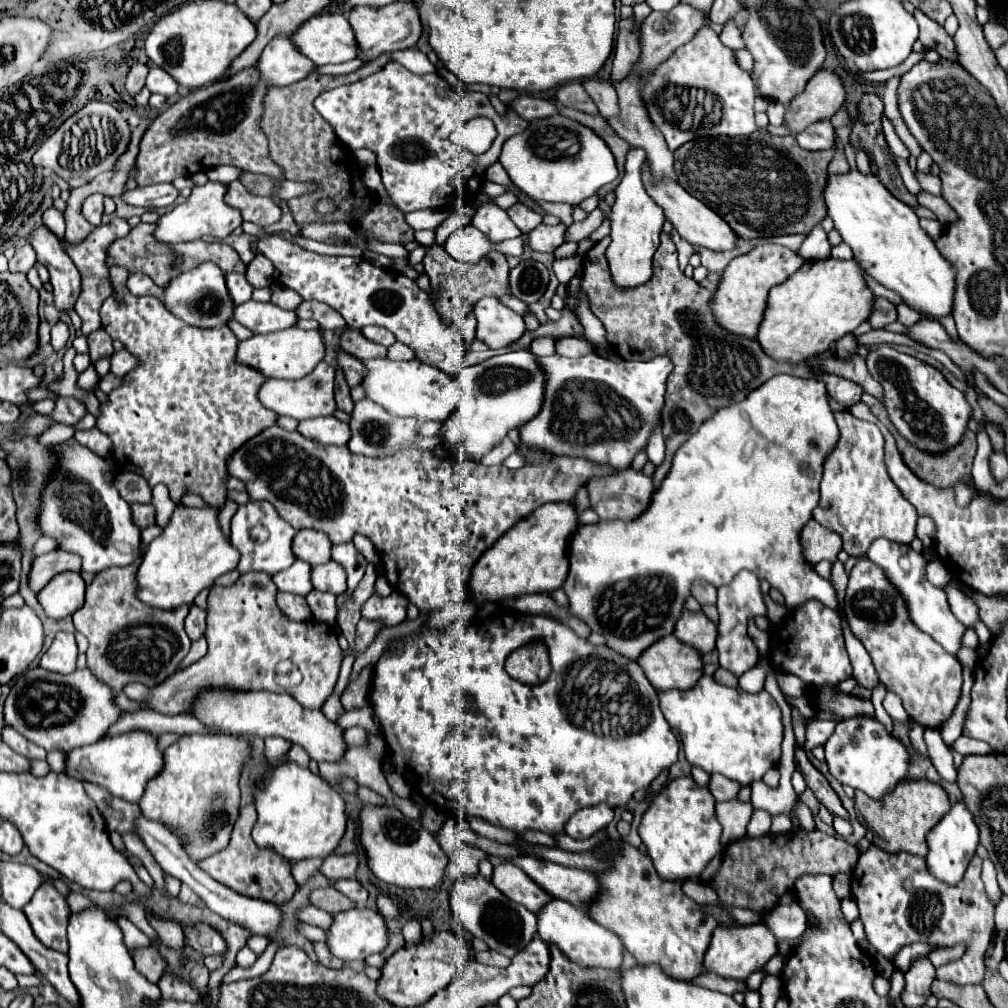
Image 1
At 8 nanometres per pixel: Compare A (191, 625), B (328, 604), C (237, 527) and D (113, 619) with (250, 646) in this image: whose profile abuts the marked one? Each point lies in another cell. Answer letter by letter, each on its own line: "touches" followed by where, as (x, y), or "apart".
A: touches (205, 623)
B: touches (323, 623)
C: touches (255, 571)
D: touches (164, 680)

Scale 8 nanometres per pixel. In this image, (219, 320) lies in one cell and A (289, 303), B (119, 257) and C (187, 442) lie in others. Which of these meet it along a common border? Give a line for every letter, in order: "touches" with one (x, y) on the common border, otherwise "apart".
A: apart
B: touches (194, 268)
C: touches (185, 321)

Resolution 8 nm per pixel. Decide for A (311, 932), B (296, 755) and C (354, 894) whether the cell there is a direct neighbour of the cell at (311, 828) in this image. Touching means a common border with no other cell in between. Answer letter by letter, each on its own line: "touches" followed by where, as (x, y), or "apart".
A: apart
B: touches (296, 764)
C: apart

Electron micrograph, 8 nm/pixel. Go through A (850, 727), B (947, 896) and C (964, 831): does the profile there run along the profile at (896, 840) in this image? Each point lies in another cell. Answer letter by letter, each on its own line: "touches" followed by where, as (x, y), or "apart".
A: touches (884, 794)
B: touches (896, 853)
C: touches (931, 829)

